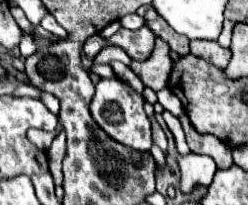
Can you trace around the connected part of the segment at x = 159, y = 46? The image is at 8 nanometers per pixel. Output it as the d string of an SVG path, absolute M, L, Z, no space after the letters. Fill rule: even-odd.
M156 37L156 45L154 45L152 55L148 59L144 59L144 61L132 59L130 69L140 77L140 81L146 87L158 91L158 89L164 89L168 85L172 65L174 65L174 61L170 57L170 47L166 45L166 41Z

